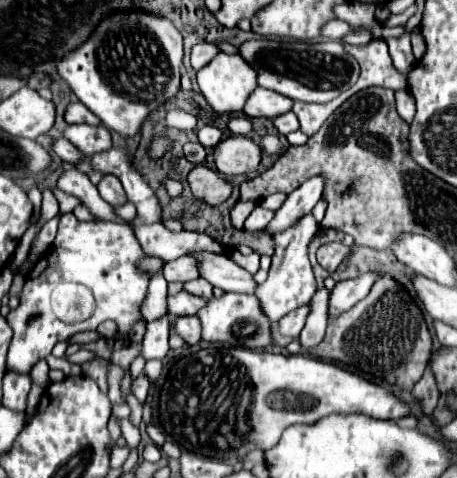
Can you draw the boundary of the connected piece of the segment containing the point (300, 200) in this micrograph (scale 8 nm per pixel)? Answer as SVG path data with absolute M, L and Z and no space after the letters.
M310 178L308 182L304 182L304 186L296 188L292 194L288 194L286 202L280 206L280 210L276 210L272 222L266 226L266 232L270 236L274 236L274 234L290 228L302 216L310 214L312 208L316 206L316 202L322 198L322 188L324 188L322 178Z

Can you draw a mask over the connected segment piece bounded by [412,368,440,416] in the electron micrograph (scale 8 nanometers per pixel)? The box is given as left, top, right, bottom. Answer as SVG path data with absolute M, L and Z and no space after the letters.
M430 368L424 372L424 376L420 378L420 382L416 382L412 394L418 398L420 406L422 406L422 412L428 416L432 414L432 410L436 408L438 404L438 390L436 390L436 380L434 380L434 374L430 372Z

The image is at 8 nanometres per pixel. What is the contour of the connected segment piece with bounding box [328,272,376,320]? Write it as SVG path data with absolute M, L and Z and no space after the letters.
M368 272L368 274L360 276L360 278L338 282L330 290L330 298L328 298L328 320L338 318L346 310L350 310L356 302L360 302L368 294L368 290L372 288L374 280L376 280L376 274Z

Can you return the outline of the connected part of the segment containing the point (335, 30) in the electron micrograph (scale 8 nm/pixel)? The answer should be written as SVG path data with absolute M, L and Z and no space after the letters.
M332 20L328 22L328 26L324 26L322 30L322 36L326 38L332 38L332 40L344 40L346 34L352 32L352 26L348 22L342 22L342 20Z

